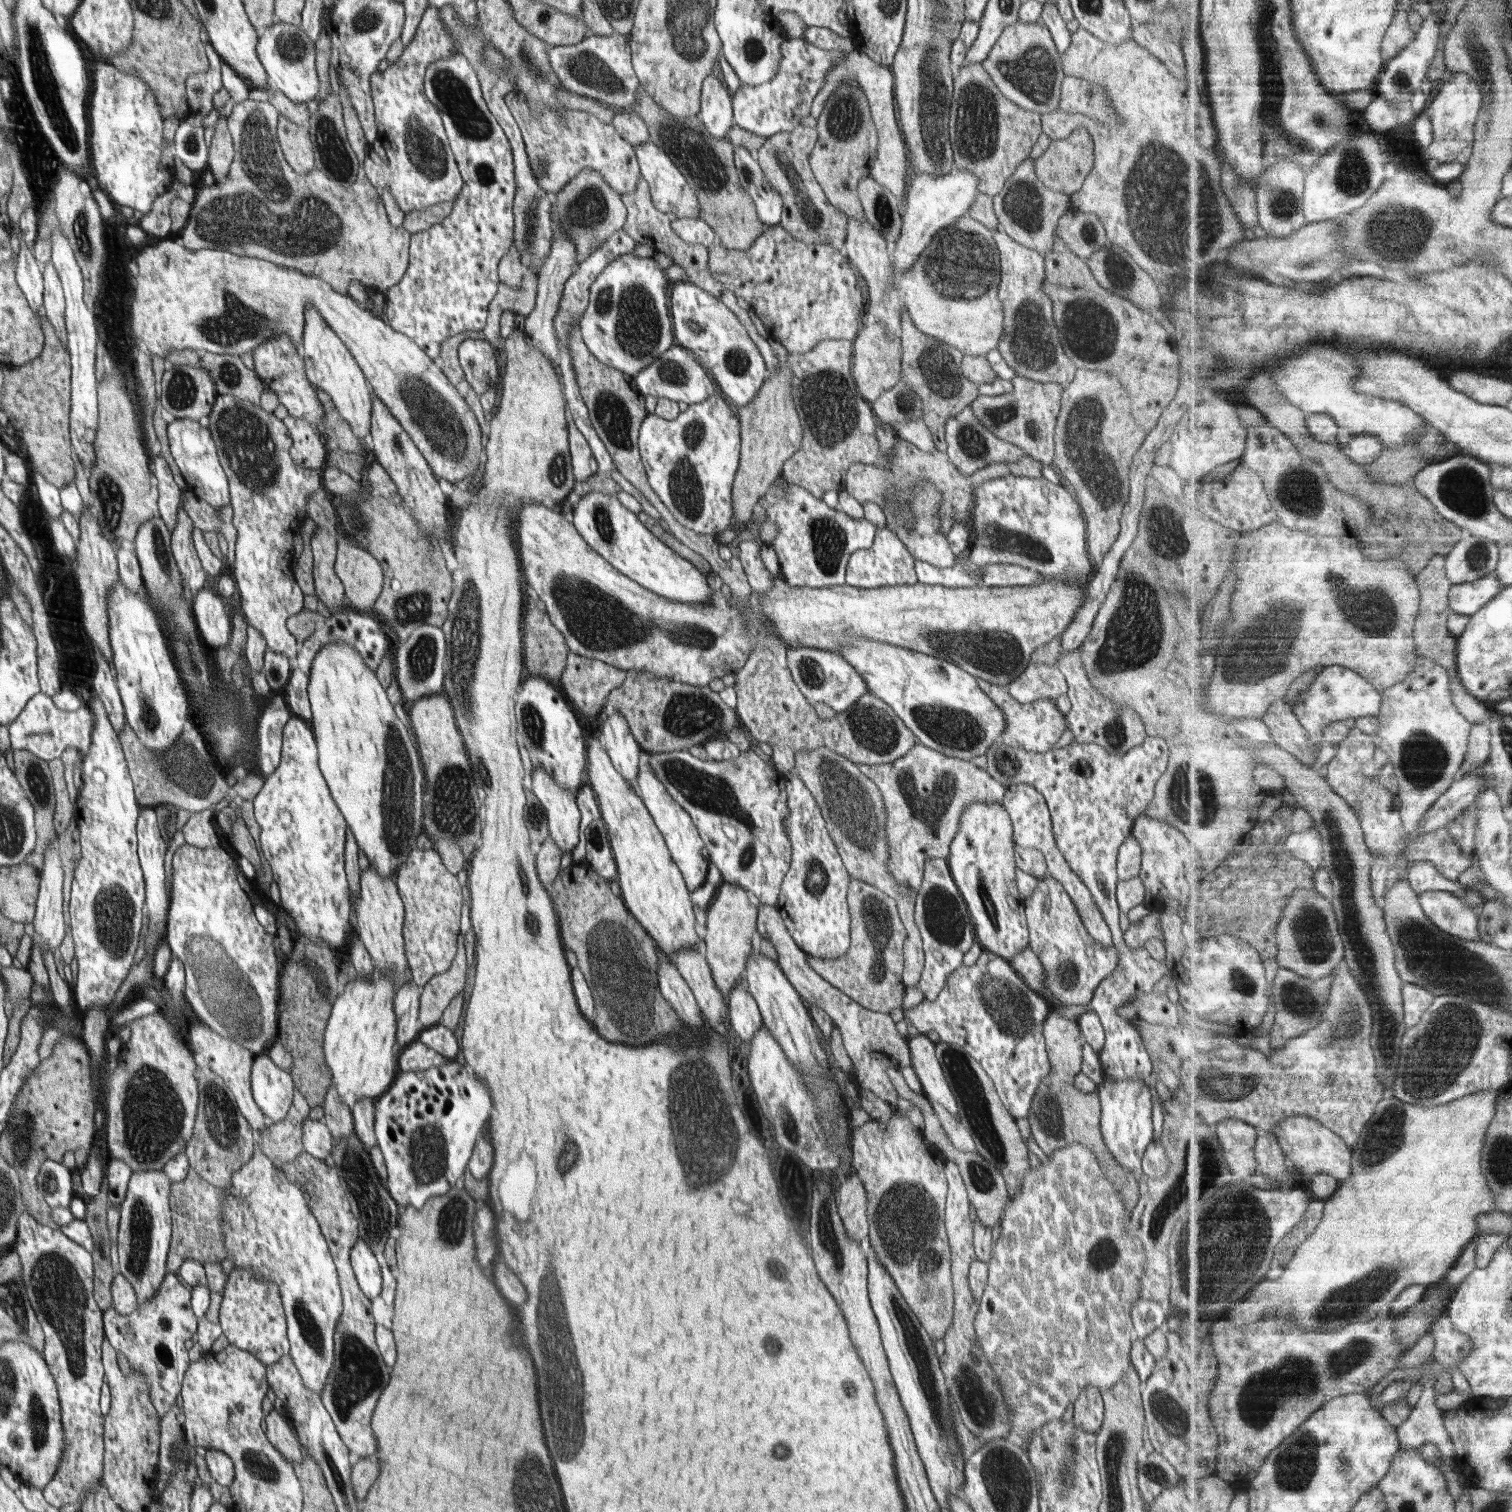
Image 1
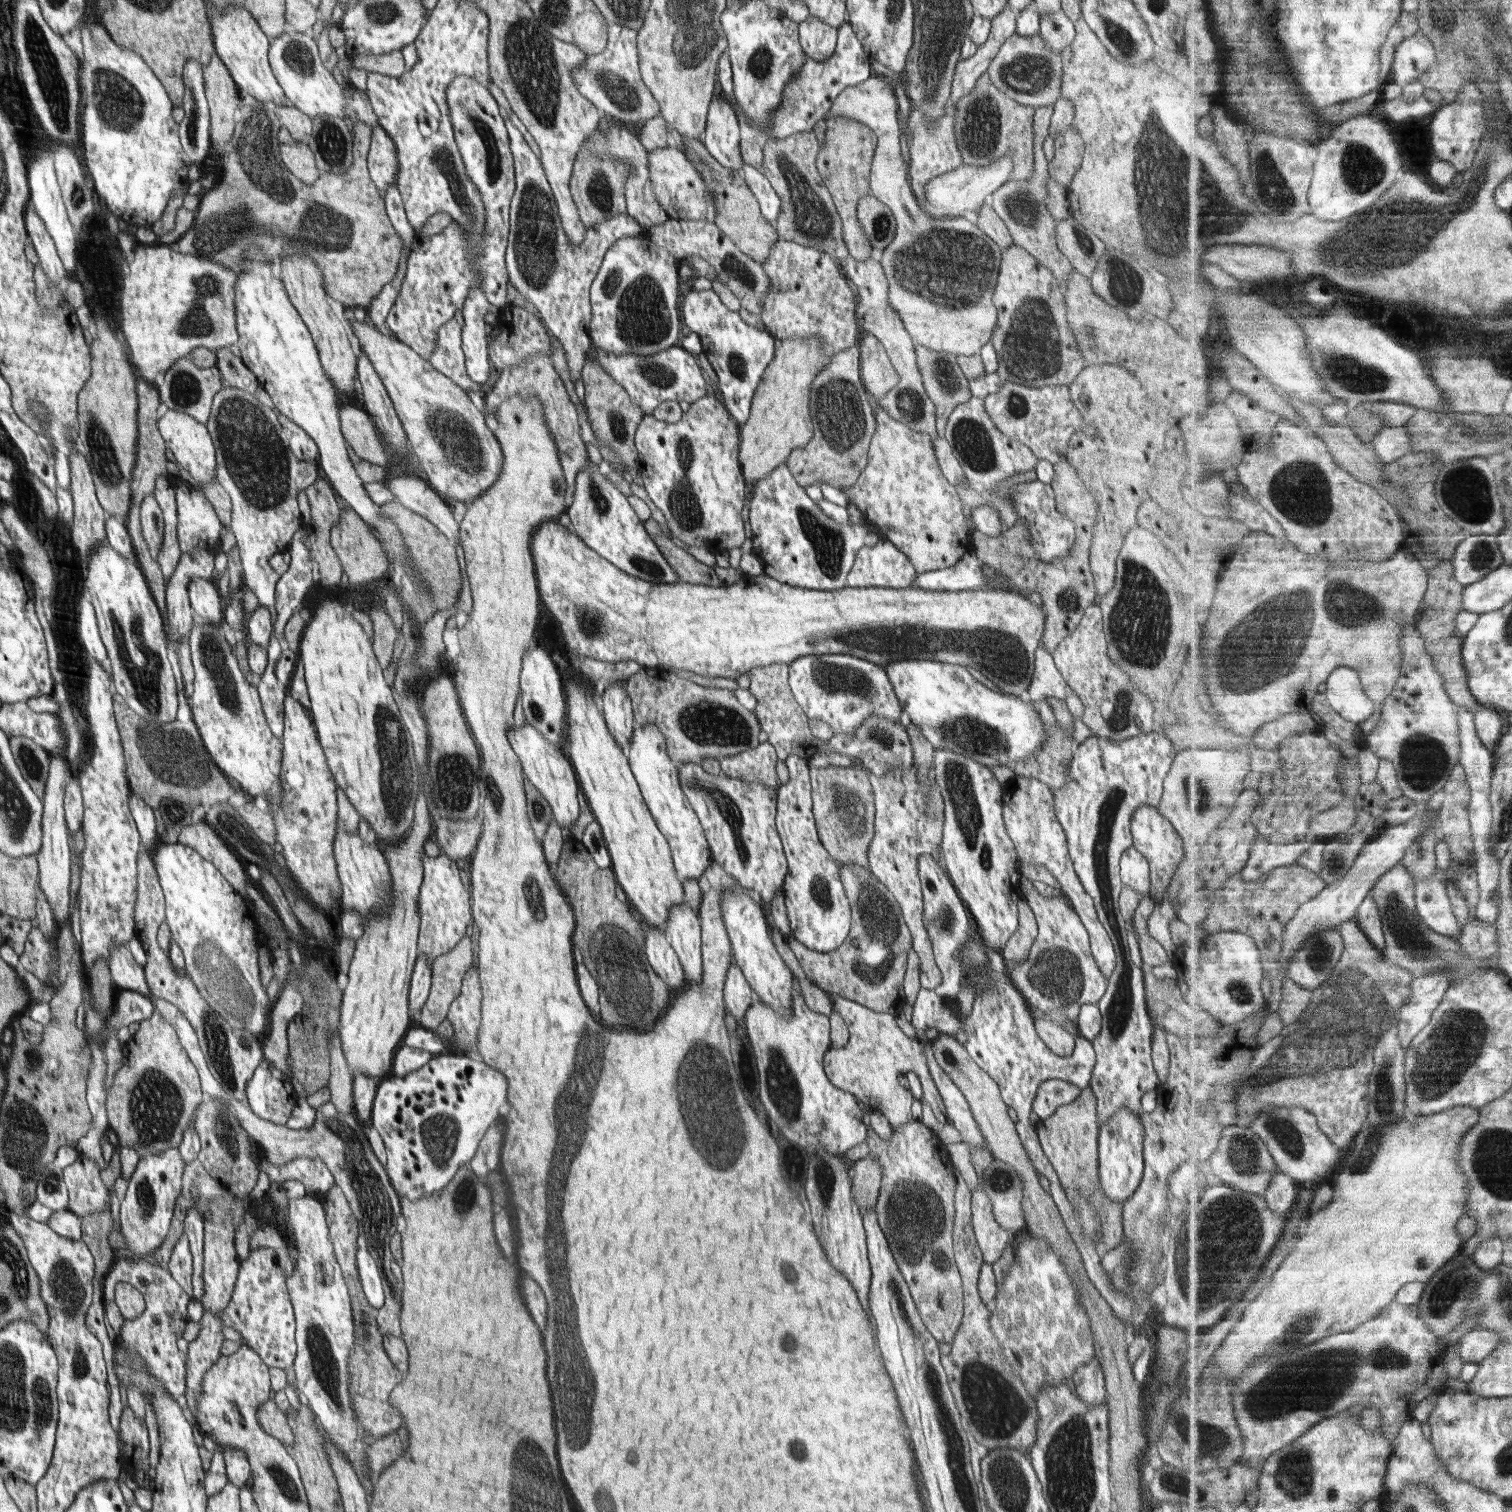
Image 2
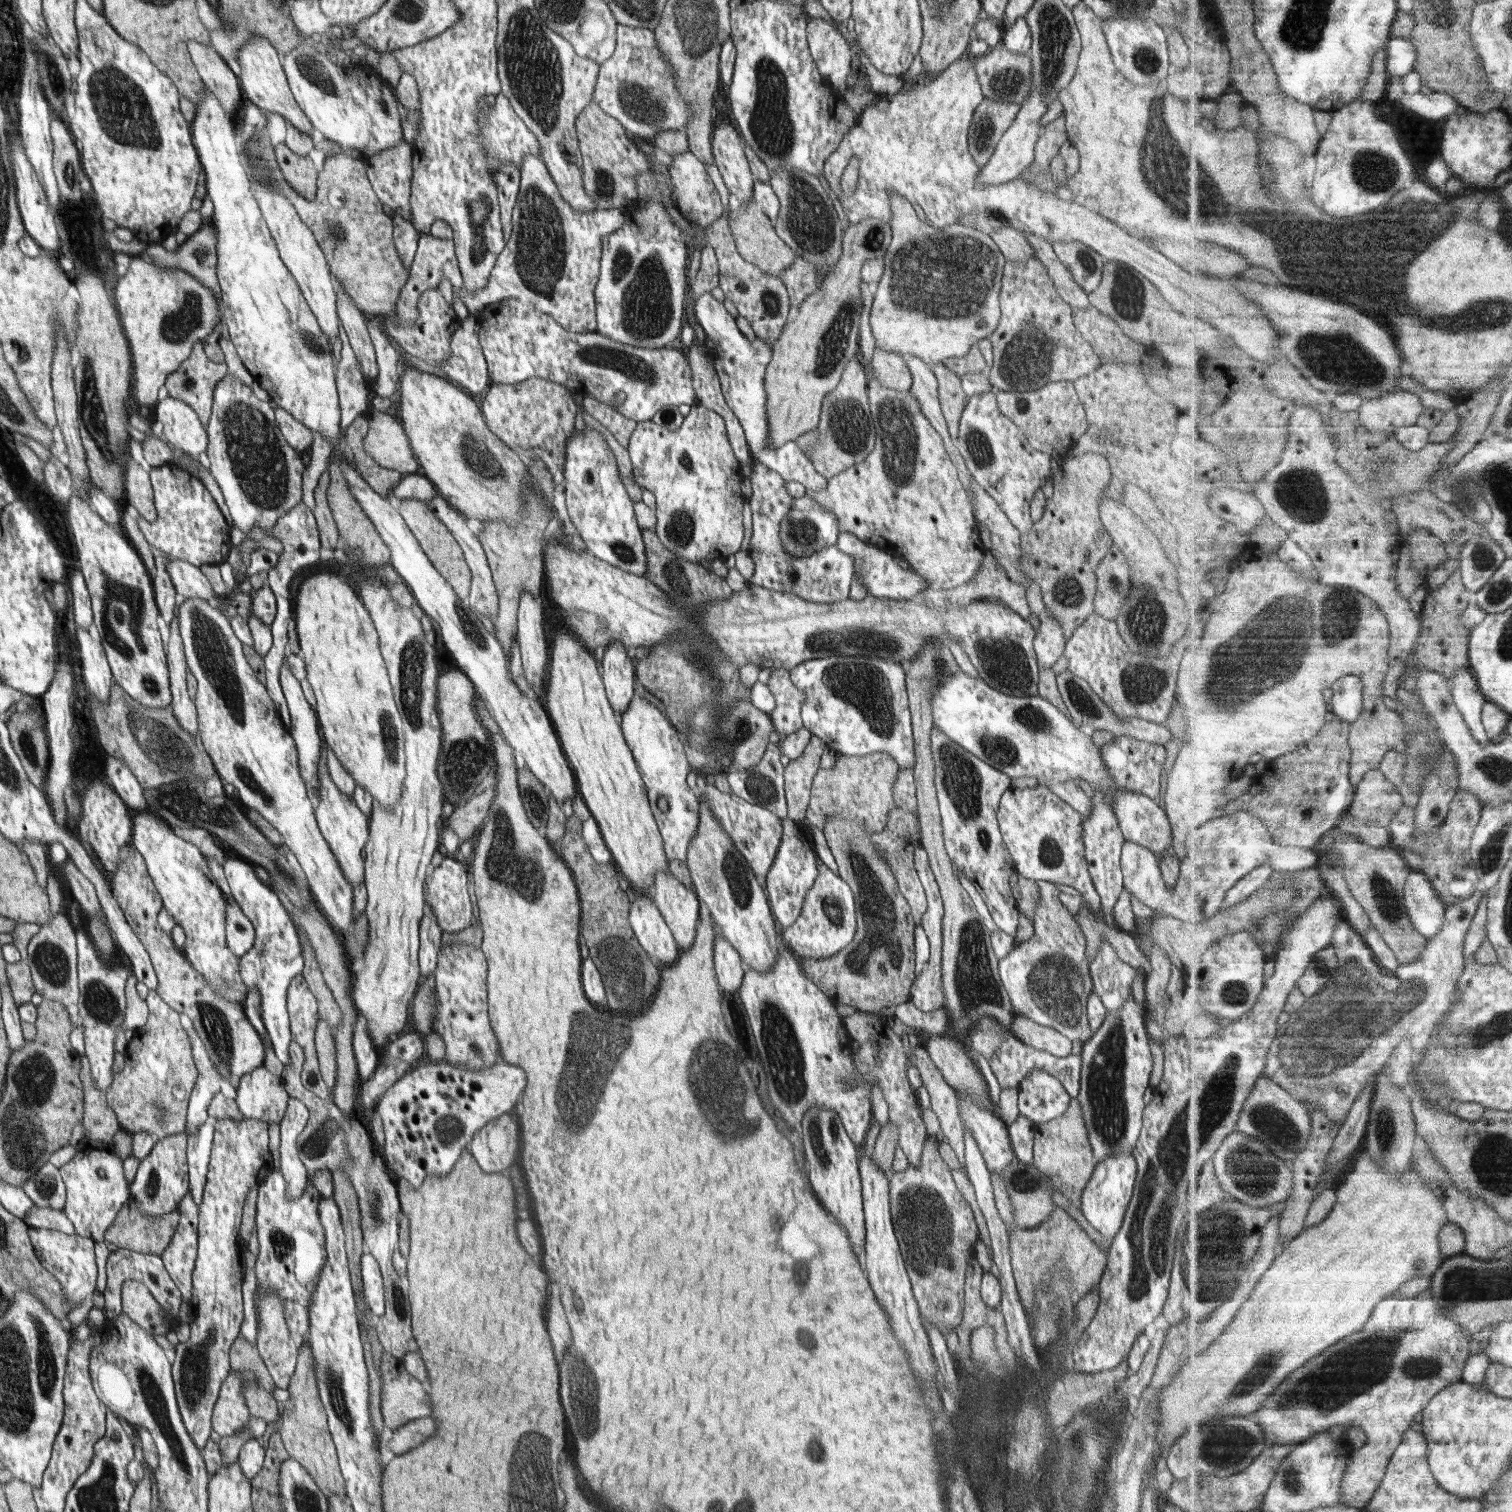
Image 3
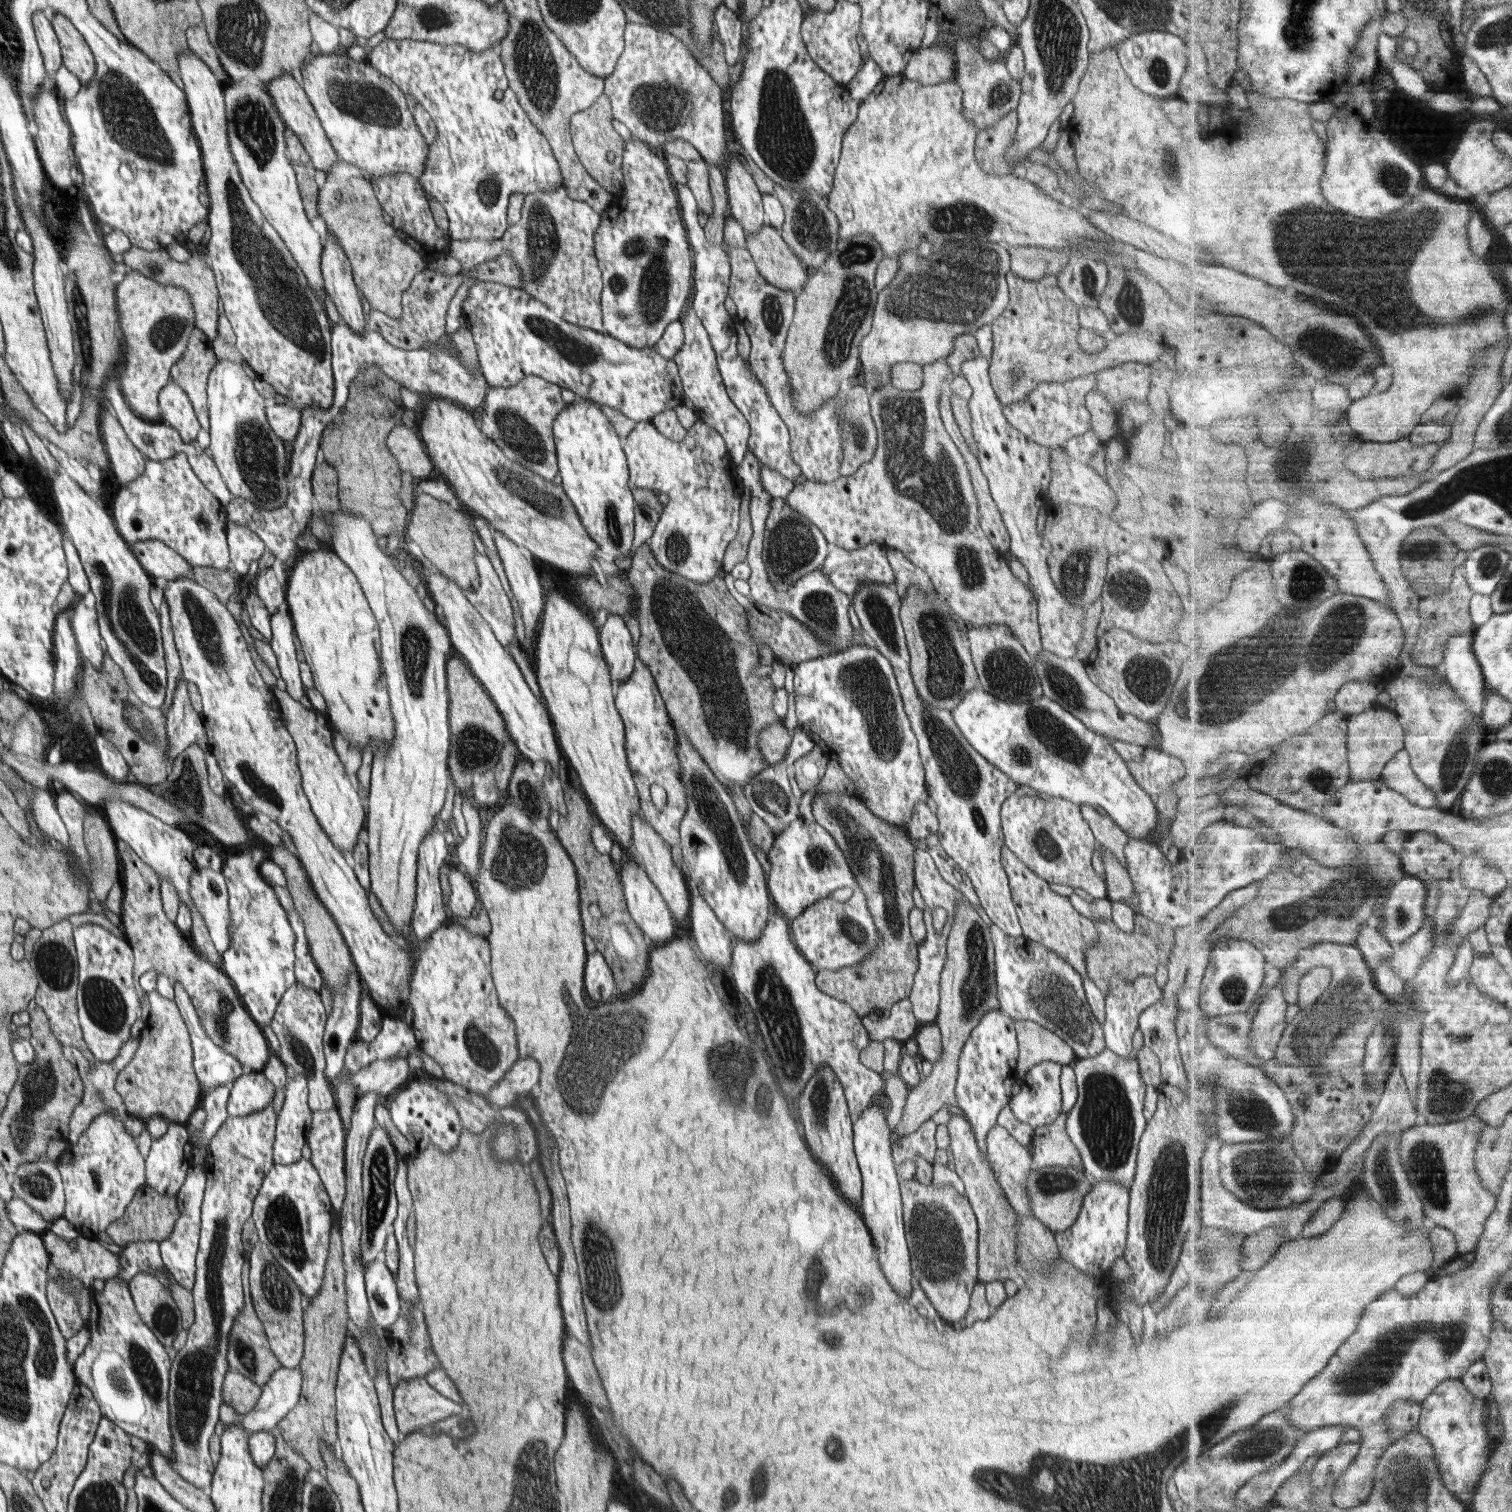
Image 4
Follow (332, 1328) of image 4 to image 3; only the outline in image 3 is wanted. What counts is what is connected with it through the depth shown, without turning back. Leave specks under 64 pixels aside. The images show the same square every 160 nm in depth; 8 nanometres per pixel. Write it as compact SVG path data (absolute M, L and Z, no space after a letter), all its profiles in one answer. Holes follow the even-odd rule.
M308 1340L301 1344L298 1352L297 1365L289 1382L290 1399L284 1403L279 1434L291 1458L296 1459L313 1476L314 1482L317 1482L327 1498L330 1494L336 1494L346 1499L345 1479L339 1468L337 1448L328 1430L328 1418L320 1402L315 1362L313 1361L315 1358Z

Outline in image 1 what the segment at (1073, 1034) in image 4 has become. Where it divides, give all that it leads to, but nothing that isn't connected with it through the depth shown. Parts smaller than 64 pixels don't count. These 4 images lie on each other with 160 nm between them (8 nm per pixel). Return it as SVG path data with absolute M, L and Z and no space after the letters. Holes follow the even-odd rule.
M1050 874L1038 878L1034 892L1023 898L1029 929L1029 948L1044 967L1046 987L1052 994L1041 994L1052 1007L1090 1005L1094 991L1116 966L1120 955L1114 948L1102 947L1090 937L1072 899L1065 888Z

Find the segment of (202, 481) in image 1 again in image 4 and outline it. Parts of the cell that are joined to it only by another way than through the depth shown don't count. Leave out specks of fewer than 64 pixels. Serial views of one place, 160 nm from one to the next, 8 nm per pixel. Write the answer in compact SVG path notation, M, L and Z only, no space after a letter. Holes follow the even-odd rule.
M169 382L161 390L162 424L176 429L186 443L196 441L201 429L192 400L176 382Z

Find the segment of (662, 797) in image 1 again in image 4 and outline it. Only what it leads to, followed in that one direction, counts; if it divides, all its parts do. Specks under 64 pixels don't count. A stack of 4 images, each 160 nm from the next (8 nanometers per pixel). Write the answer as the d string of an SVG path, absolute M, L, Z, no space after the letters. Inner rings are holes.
M637 652L632 674L619 682L615 705L625 727L625 751L638 791L641 810L647 822L662 835L664 842L671 847L676 846L681 841L680 821L687 811L686 791L681 781L681 768L676 750L677 731L669 718L664 699L655 685L650 669L638 658ZM652 784L658 784L666 790L667 801L663 810L656 809L652 803Z

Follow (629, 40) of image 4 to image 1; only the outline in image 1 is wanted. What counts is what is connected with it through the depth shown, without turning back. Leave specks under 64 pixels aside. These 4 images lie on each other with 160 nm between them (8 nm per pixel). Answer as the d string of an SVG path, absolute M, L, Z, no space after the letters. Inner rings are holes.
M618 33L612 36L589 35L584 41L570 46L549 46L547 53L563 88L614 110L631 110L640 89L639 80L631 61L628 36Z

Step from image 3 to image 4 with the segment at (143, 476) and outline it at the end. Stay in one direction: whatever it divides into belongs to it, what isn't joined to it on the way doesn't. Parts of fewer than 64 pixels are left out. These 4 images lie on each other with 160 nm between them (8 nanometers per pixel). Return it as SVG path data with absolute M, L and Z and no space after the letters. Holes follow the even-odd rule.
M105 408L105 416L101 420L101 430L105 433L105 446L113 462L114 475L120 486L126 488L140 474L144 474L145 460L142 454L128 440L128 435L120 421Z

